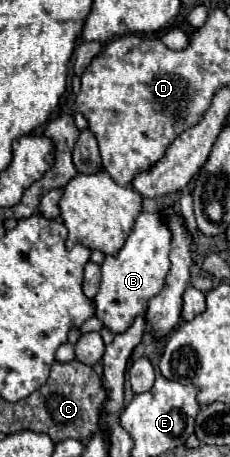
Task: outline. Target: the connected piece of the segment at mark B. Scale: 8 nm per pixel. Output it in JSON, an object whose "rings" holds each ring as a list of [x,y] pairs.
{"rings":[[[142,211],[136,219],[136,227],[128,235],[124,247],[118,251],[116,257],[108,255],[102,263],[102,281],[100,291],[94,299],[96,317],[104,321],[108,329],[114,333],[122,333],[130,327],[136,315],[144,313],[148,299],[158,295],[164,287],[164,279],[170,269],[170,227],[166,227],[166,217],[156,211],[148,213]]]}

